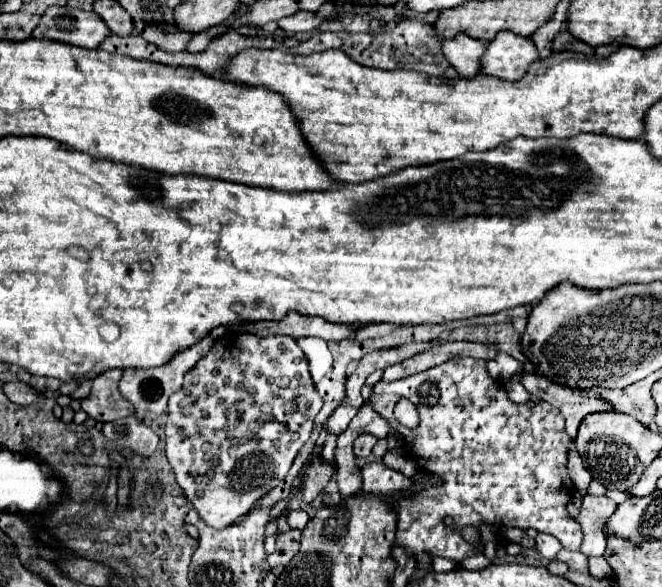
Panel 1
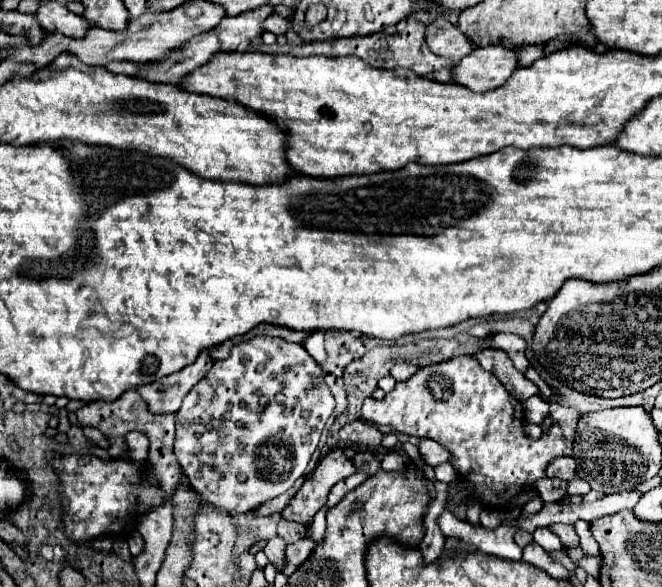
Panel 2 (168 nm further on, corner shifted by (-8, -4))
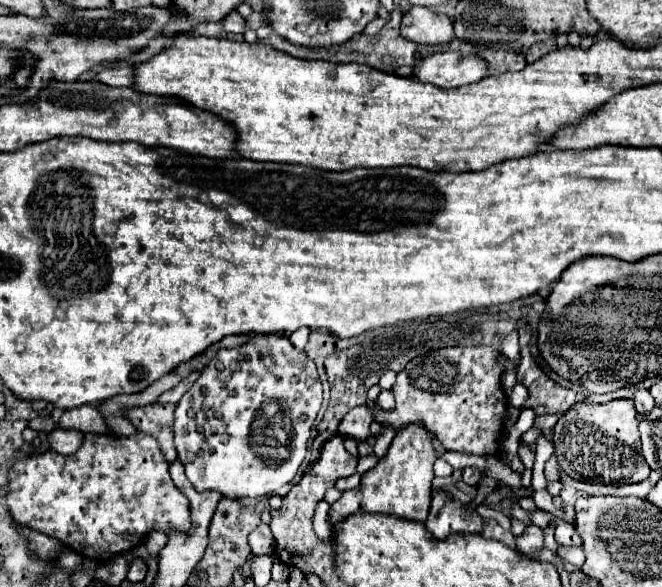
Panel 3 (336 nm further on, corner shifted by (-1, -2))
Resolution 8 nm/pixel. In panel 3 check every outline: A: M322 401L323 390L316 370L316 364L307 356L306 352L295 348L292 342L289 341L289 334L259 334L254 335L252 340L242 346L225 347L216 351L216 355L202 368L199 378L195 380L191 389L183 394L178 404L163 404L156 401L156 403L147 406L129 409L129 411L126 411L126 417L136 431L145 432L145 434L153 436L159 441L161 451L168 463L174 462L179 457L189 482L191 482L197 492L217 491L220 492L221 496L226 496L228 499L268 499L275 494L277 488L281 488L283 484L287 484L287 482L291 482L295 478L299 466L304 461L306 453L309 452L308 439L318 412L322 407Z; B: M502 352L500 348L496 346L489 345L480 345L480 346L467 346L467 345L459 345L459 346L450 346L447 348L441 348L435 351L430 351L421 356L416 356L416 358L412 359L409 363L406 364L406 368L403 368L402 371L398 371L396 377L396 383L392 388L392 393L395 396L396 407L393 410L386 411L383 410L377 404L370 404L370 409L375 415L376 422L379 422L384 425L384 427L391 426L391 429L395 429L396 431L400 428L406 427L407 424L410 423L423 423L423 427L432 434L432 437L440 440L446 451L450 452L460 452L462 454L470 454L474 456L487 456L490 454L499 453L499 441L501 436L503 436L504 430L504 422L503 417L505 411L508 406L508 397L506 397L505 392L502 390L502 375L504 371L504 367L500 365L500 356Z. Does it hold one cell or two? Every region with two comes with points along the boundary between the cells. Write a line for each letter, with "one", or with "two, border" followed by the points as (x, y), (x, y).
A: two, border (176, 405), (171, 427), (173, 443), (178, 456)
B: one

